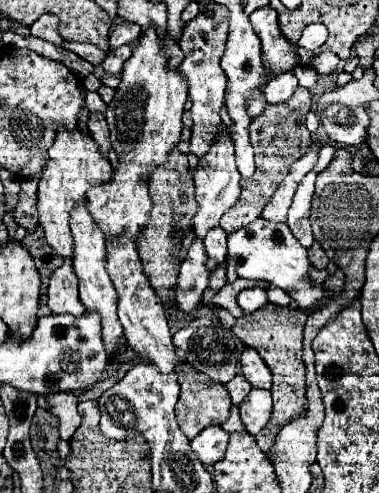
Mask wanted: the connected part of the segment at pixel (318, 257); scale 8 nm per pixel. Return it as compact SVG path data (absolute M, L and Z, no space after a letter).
M314 241L314 245L308 249L308 259L316 269L324 269L328 265L328 257L324 255L324 249Z

